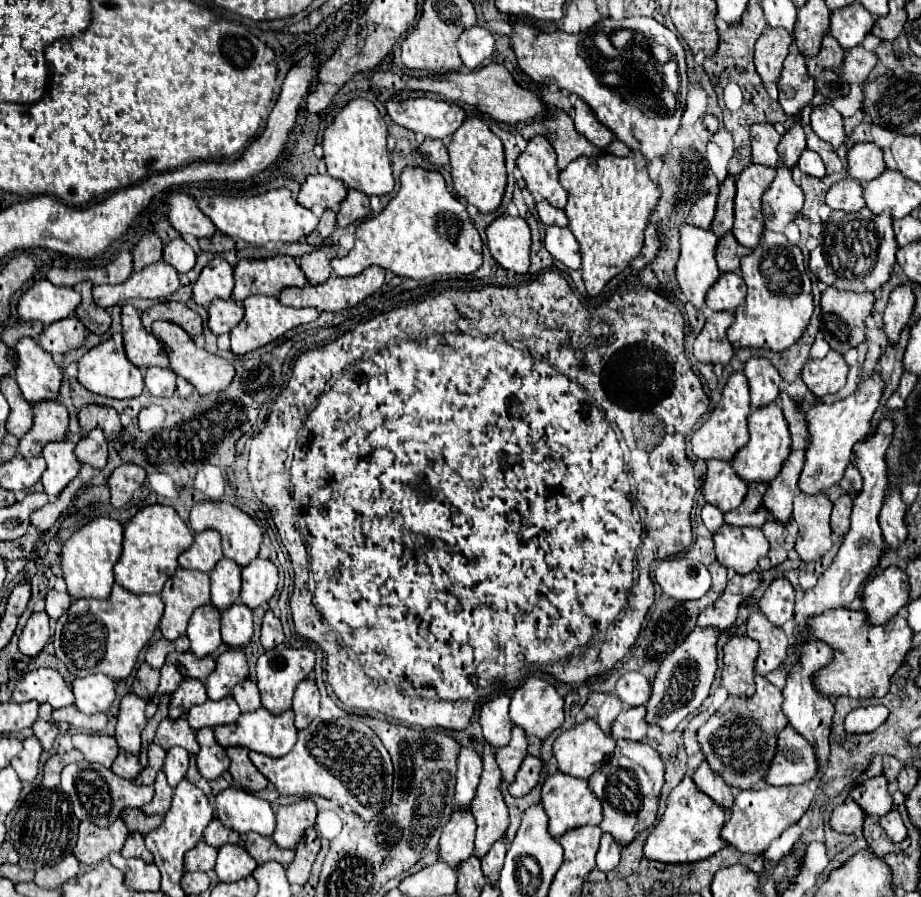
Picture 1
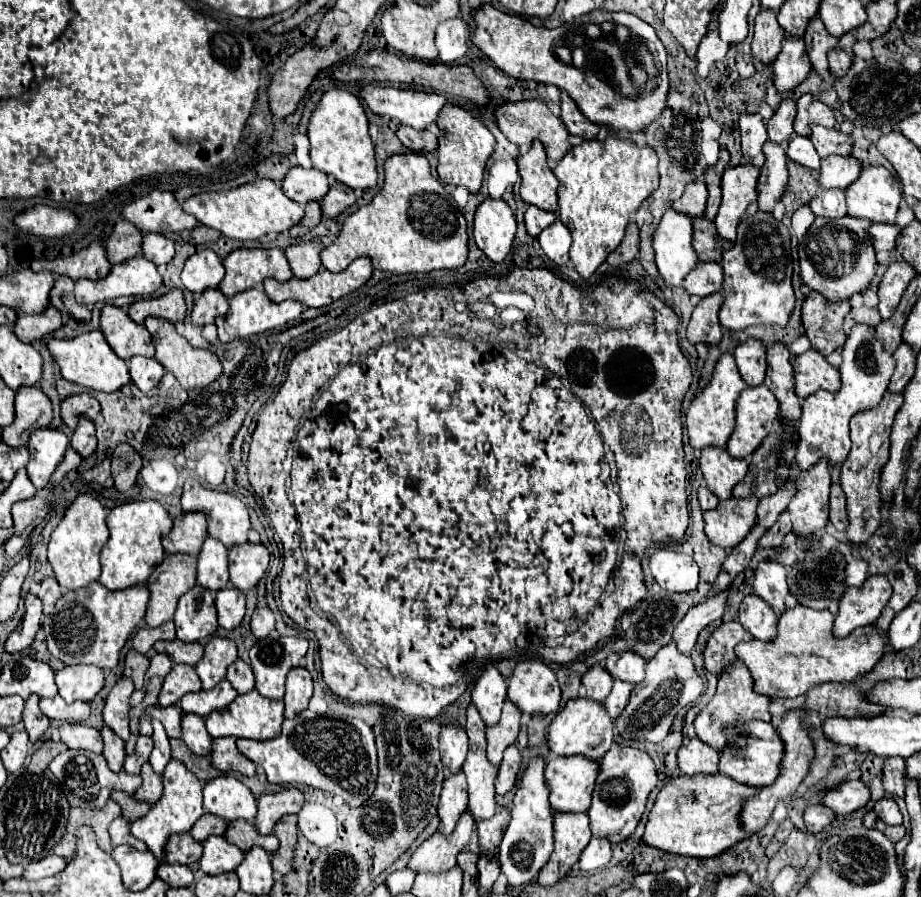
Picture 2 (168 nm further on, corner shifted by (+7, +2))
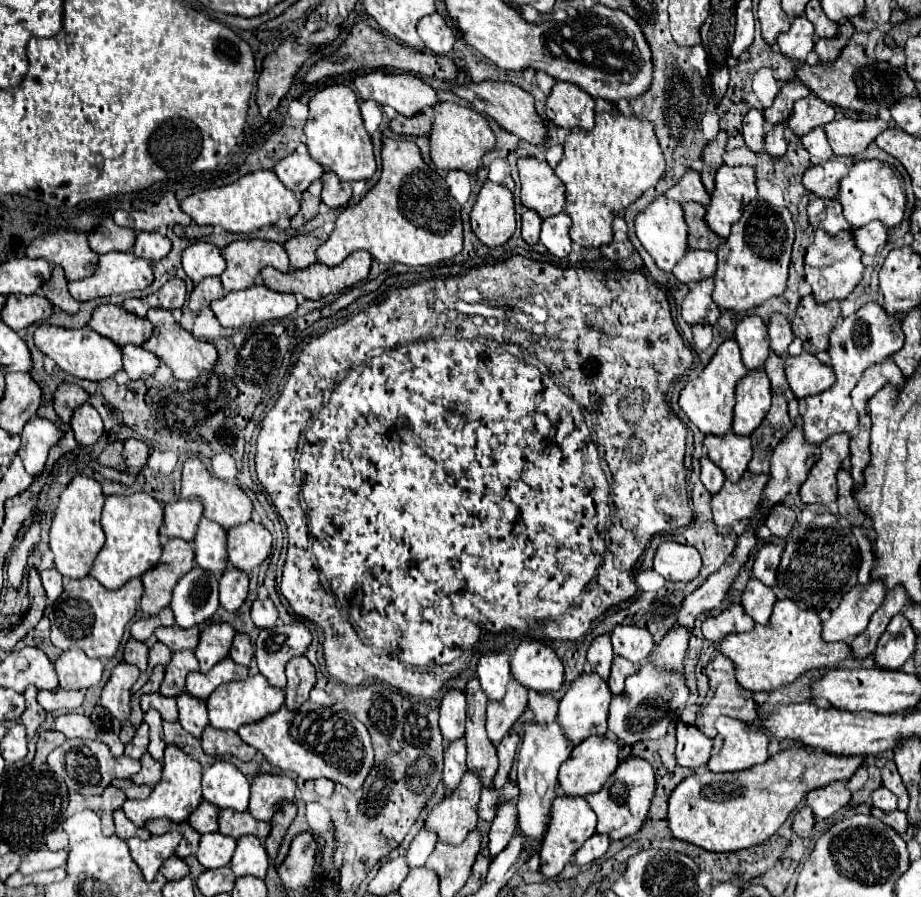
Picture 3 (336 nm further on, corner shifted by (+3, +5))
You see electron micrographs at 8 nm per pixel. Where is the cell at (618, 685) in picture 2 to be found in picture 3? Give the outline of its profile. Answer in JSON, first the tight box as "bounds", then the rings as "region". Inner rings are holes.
{"bounds":[607,657,641,695],"region":[[[615,657],[615,659],[613,659],[613,667],[611,667],[611,677],[609,677],[609,681],[607,681],[607,683],[609,683],[611,693],[613,693],[613,695],[623,693],[625,679],[627,679],[629,675],[637,673],[637,671],[639,671],[639,667],[641,667],[641,665],[631,663],[631,661],[623,659],[623,657]]]}

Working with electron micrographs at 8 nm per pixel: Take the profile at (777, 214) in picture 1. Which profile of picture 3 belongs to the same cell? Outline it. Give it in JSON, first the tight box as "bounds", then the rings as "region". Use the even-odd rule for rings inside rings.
{"bounds":[765,125,787,159],"region":[[[775,125],[765,133],[765,151],[775,159],[785,155],[787,143],[783,139],[783,125]]]}

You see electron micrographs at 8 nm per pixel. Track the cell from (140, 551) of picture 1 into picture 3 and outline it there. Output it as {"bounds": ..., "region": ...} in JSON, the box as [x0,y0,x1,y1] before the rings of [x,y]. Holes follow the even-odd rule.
{"bounds":[91,493,163,589],"region":[[[147,493],[109,495],[105,499],[101,519],[107,541],[91,567],[91,577],[95,577],[107,589],[119,589],[131,577],[141,577],[145,571],[153,569],[161,557],[161,541],[159,541],[161,523],[163,523],[163,505],[151,495]]]}

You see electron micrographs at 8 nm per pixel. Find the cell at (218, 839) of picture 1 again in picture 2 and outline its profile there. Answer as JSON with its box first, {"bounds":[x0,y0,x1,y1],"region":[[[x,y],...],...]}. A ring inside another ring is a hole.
{"bounds":[189,814,227,842],"region":[[[203,814],[203,816],[193,824],[193,828],[189,830],[189,834],[191,834],[197,842],[203,842],[203,840],[207,840],[207,838],[213,836],[213,834],[215,834],[215,836],[223,836],[225,828],[227,828],[227,822],[219,820],[219,816]]]}

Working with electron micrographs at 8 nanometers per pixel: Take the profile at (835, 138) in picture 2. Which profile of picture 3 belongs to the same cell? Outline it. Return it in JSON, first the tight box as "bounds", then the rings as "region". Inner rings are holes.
{"bounds":[823,117,885,157],"region":[[[843,117],[839,121],[827,123],[823,129],[835,157],[853,157],[885,129],[885,123],[879,117],[869,121],[853,121]]]}

